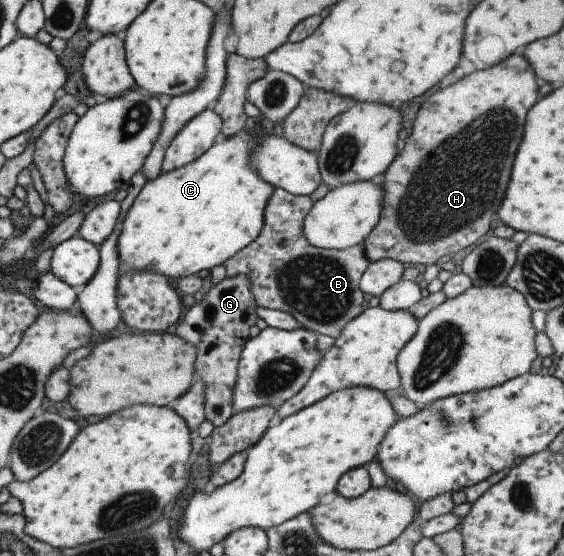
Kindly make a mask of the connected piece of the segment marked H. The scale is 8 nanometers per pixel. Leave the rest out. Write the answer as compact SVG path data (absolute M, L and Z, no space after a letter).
M521 51L484 70L476 70L432 92L416 112L412 130L381 182L386 190L383 216L364 242L371 262L394 259L407 264L434 264L446 254L476 244L490 228L490 220L508 184L510 164L520 142L526 110L536 102L536 76Z

